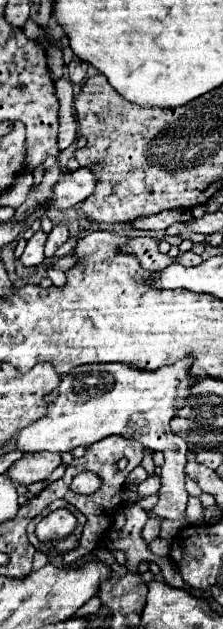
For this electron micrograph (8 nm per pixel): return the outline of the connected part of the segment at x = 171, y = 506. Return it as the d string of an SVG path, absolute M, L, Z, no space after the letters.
M186 357L174 365L158 367L156 371L124 363L80 365L62 377L62 383L58 387L60 395L52 403L52 409L42 419L18 433L16 447L24 453L64 453L80 445L88 447L110 435L122 435L126 439L136 439L154 451L162 451L166 463L162 467L160 499L152 513L174 521L178 519L186 527L188 521L184 519L184 511L188 493L184 489L184 463L188 445L182 437L170 431L170 419L180 407L186 405L190 389L198 383L198 377L190 375L192 363L194 357Z

